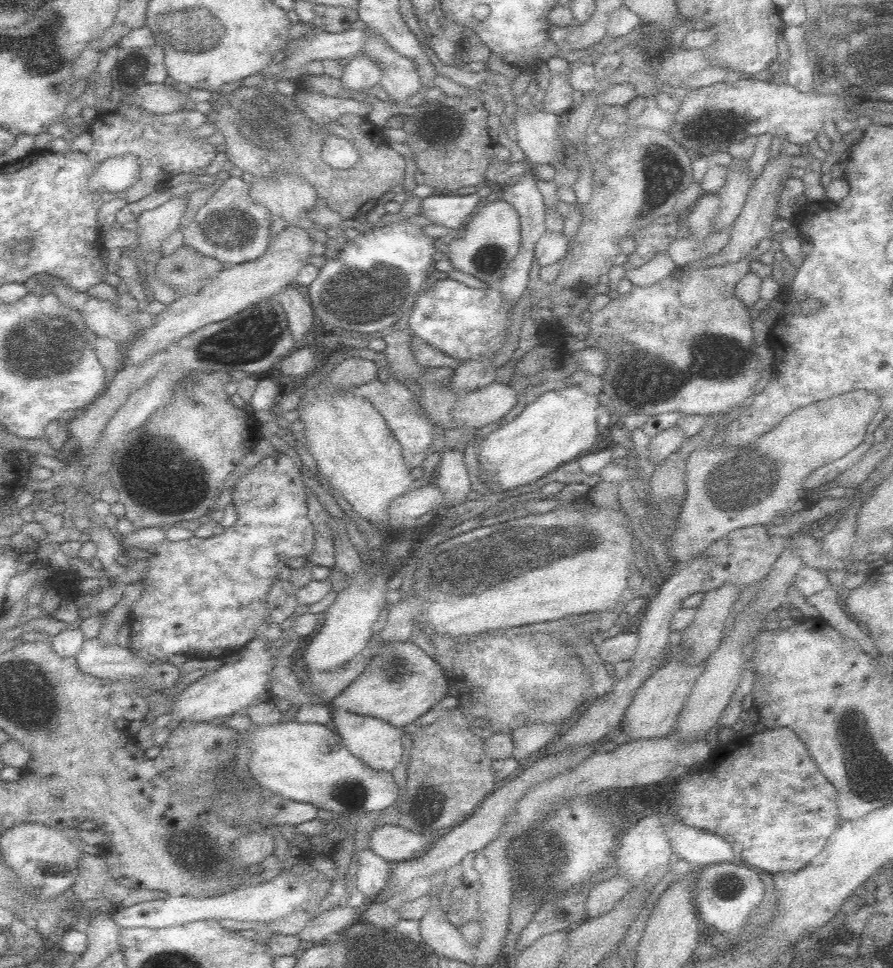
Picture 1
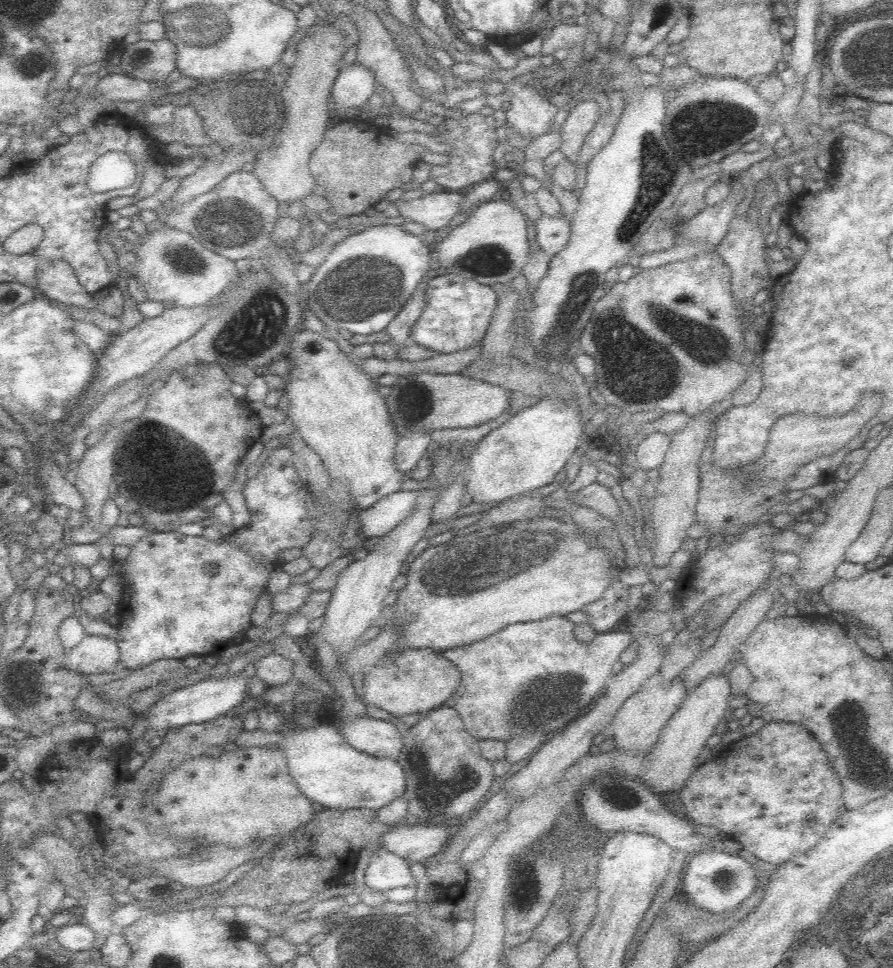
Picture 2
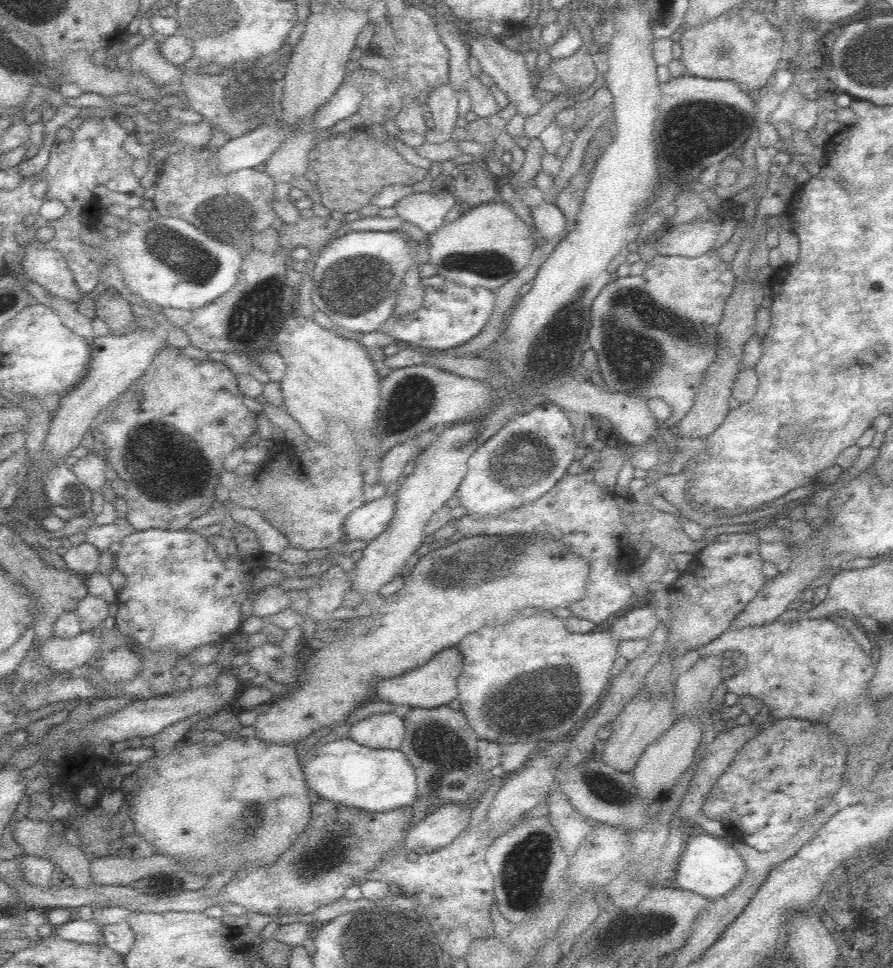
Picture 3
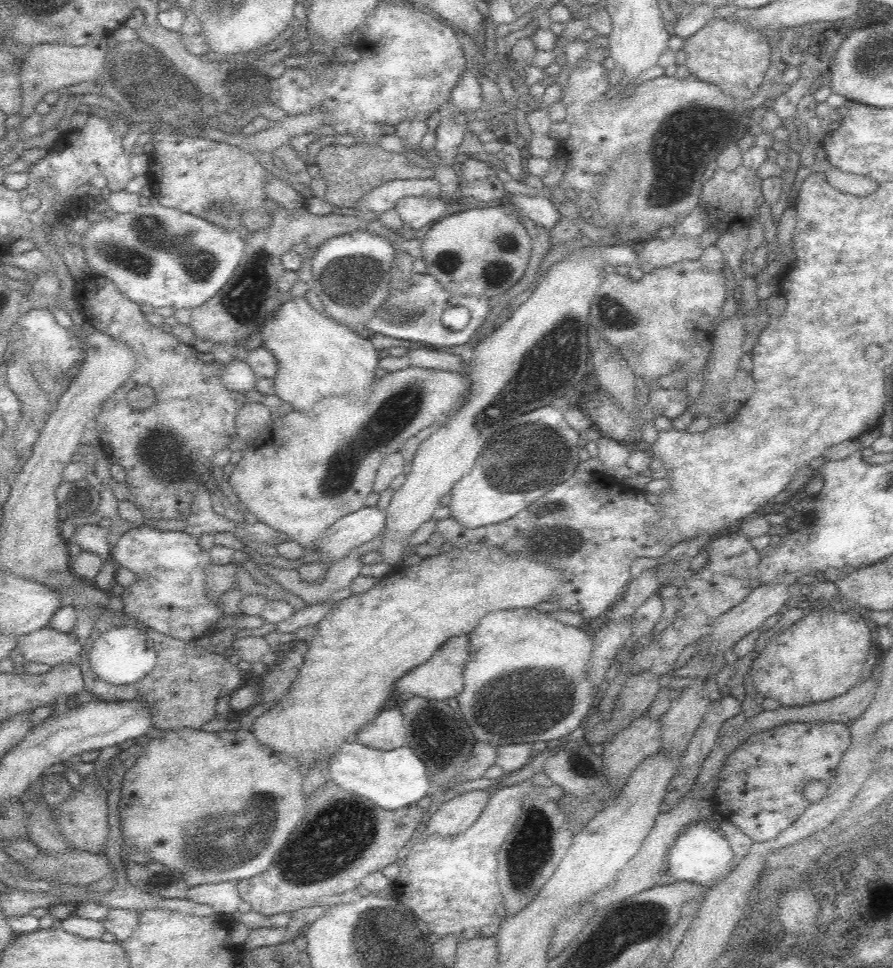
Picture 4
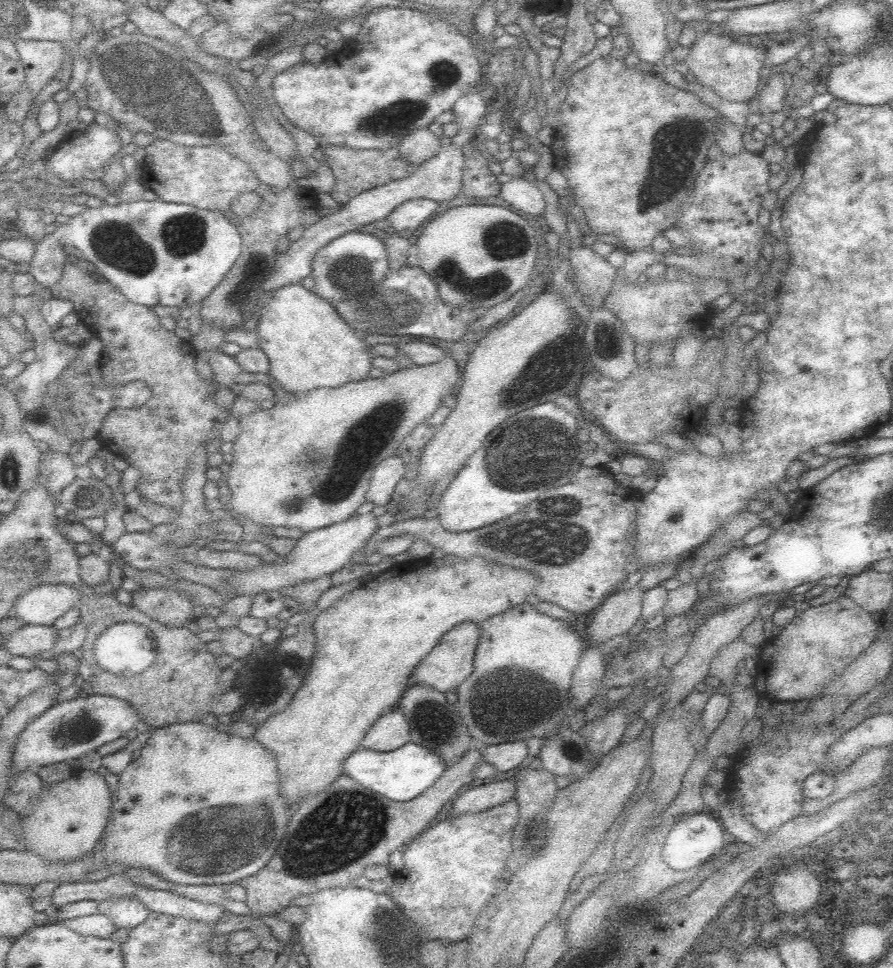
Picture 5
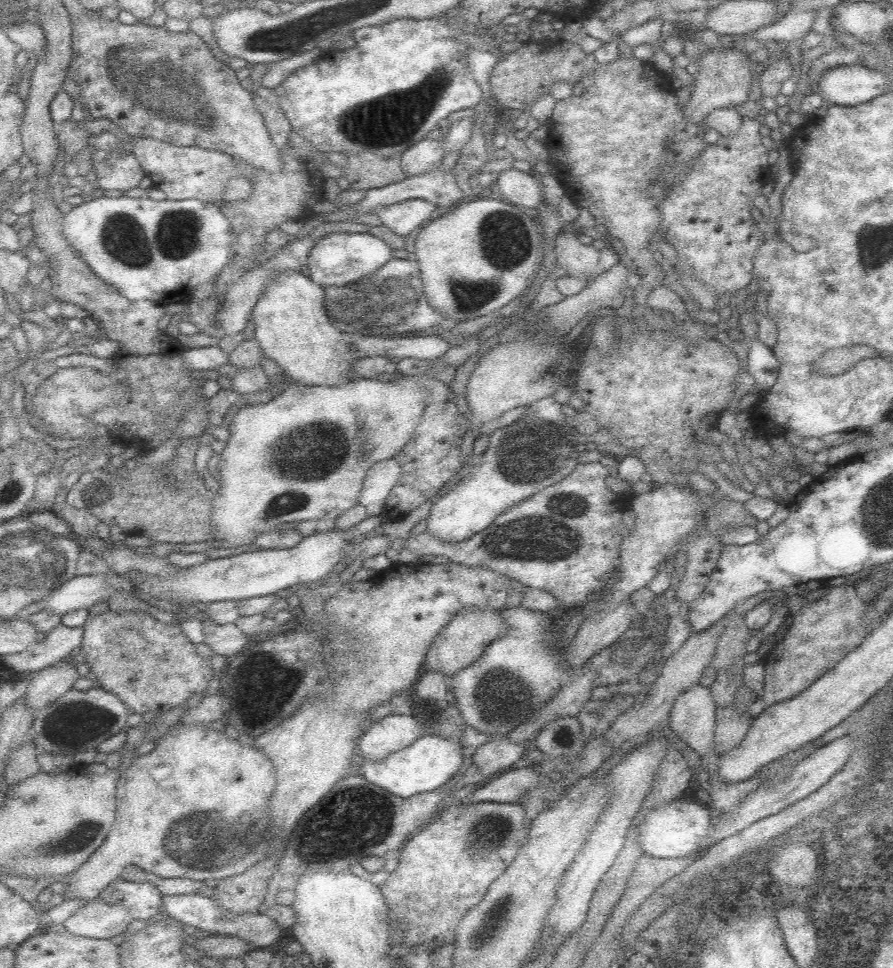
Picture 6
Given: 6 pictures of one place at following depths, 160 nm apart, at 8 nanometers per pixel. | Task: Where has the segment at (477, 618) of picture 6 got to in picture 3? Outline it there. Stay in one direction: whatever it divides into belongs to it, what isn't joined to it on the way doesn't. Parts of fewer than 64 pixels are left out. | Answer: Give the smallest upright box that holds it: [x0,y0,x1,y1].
[373,646,463,708]

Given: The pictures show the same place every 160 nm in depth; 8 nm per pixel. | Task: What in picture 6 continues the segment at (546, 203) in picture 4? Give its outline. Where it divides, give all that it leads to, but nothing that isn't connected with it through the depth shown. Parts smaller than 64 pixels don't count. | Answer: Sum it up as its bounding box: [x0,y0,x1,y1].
[497,166,543,209]

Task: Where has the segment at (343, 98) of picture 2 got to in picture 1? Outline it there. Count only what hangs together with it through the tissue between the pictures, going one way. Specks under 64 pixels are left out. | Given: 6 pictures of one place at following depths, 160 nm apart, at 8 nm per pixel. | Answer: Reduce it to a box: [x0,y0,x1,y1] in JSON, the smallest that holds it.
[340,54,383,94]

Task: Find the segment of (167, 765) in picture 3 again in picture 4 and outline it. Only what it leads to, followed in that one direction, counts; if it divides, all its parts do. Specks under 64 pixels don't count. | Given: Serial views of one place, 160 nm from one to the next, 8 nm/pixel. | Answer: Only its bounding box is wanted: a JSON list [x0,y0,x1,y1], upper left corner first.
[119,727,306,886]

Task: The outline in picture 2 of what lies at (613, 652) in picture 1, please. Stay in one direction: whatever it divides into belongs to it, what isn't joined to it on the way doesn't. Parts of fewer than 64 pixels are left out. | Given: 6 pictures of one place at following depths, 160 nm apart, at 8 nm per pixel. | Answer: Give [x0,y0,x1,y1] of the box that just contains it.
[441,616,633,740]

